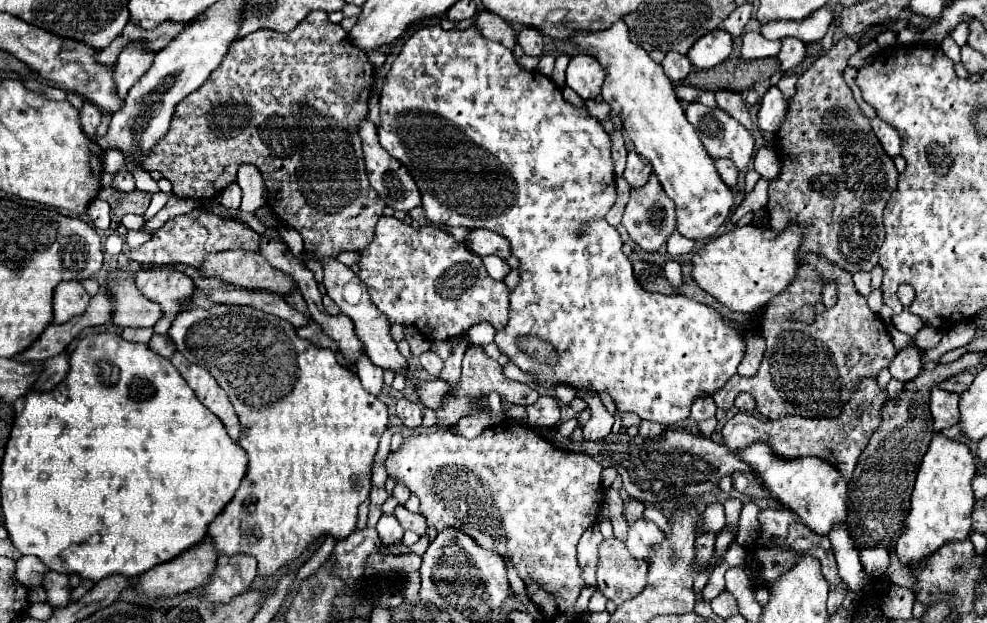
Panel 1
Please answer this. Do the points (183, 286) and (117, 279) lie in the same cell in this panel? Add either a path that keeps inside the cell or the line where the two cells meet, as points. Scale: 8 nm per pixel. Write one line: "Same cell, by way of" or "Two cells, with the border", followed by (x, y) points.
Two cells, with the border (135, 269), (136, 286), (141, 295), (159, 305), (162, 309), (162, 317), (153, 328)

